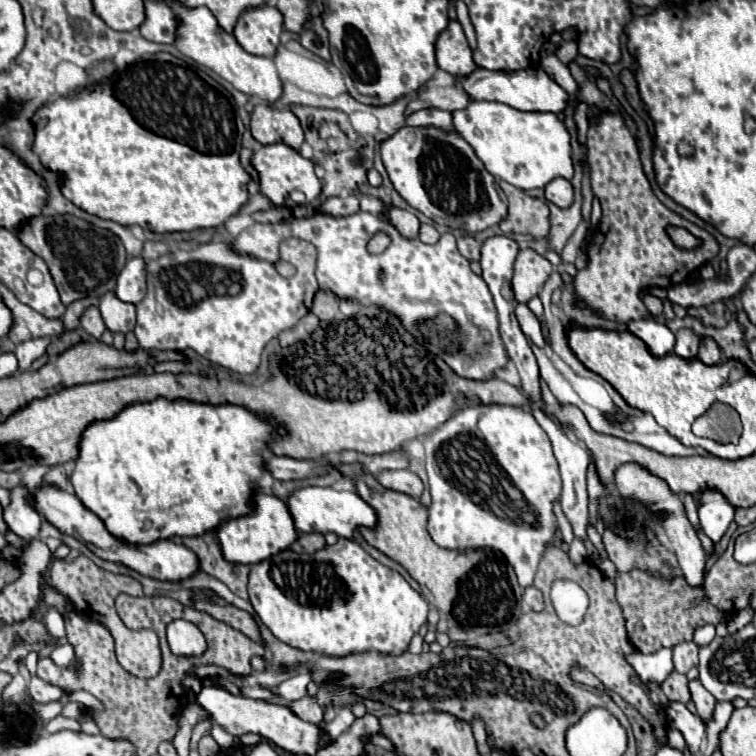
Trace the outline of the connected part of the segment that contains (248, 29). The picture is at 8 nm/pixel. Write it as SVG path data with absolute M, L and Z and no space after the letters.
M261 6L243 12L233 34L247 52L273 58L277 54L277 46L281 44L281 32L283 16L279 14L279 10L271 6Z

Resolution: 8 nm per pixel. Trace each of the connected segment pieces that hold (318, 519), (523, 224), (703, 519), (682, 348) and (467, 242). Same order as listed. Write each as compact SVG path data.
M317 486L299 488L289 494L287 508L289 508L293 522L295 522L295 528L299 532L321 532L321 534L335 532L337 536L351 538L355 528L359 528L359 526L373 528L377 522L375 510L359 494L341 492L335 488L317 488Z
M503 180L499 182L499 186L509 200L509 214L499 224L503 234L529 234L537 240L547 238L547 234L551 230L547 202L543 202L539 198L531 198L523 190L519 190Z
M703 492L699 498L699 522L703 532L717 544L733 522L735 508L719 492Z
M679 330L675 332L677 336L677 344L675 344L675 354L679 358L697 358L700 338L695 336L691 330Z
M461 236L457 240L459 252L467 258L467 260L479 260L479 250L481 250L481 242L477 242L473 236Z

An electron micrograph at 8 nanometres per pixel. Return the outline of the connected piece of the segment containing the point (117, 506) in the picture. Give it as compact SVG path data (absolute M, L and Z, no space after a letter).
M157 398L149 404L133 404L127 406L125 410L121 410L113 420L103 420L103 422L93 422L81 436L81 444L79 444L79 458L75 460L77 466L71 474L71 484L75 490L75 496L83 502L83 506L87 510L91 510L93 514L97 514L105 528L119 540L129 542L129 544L151 544L163 538L171 538L171 536L199 536L205 534L207 530L213 530L217 524L221 524L223 520L231 520L231 518L239 518L239 516L247 516L251 514L251 486L253 482L265 472L263 468L263 458L261 452L267 448L267 442L273 438L273 426L259 418L257 414L253 414L247 408L241 406L233 406L233 404L223 404L223 406L209 406L209 404L195 404L195 402L187 402L187 400L175 400L169 402L165 398Z

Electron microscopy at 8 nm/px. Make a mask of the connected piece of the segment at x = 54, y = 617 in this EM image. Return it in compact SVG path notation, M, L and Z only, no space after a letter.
M49 608L49 610L47 610L45 620L47 620L47 630L49 630L49 634L51 634L51 636L55 636L55 638L65 636L63 616L61 616L61 614L59 614L55 608Z

